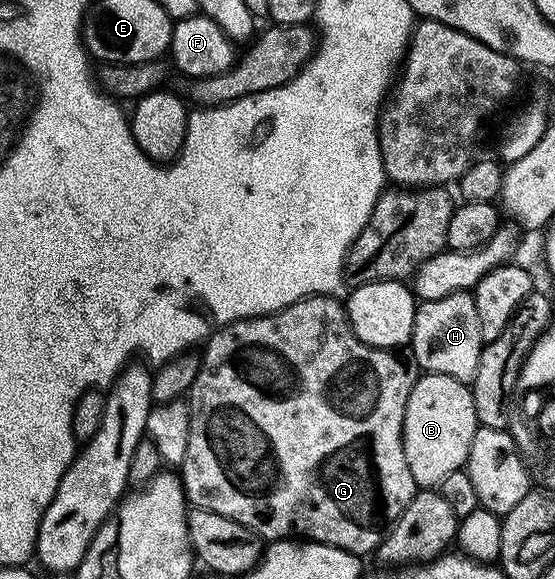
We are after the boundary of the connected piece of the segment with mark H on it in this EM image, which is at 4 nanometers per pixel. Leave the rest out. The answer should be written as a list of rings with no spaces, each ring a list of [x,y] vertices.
[[[471,293],[451,294],[442,300],[430,300],[417,305],[410,351],[421,366],[421,371],[454,376],[454,380],[471,384],[478,372],[481,349],[478,308]]]

